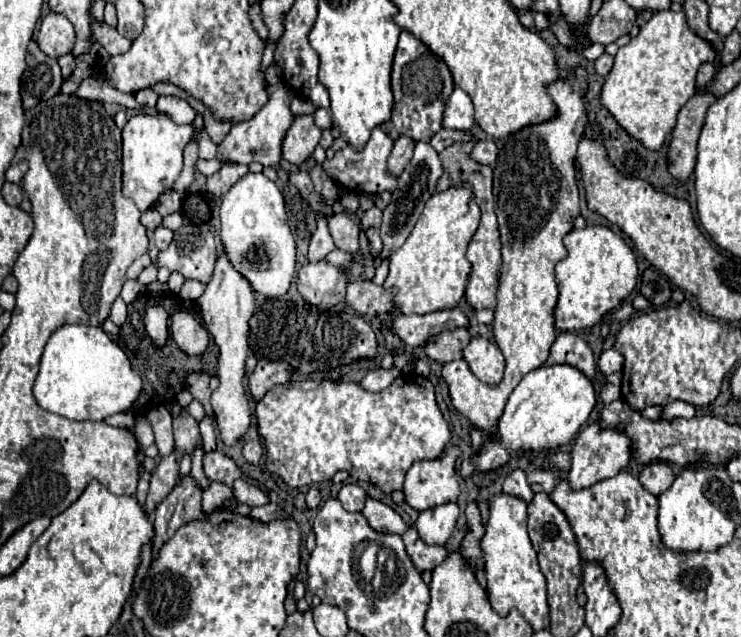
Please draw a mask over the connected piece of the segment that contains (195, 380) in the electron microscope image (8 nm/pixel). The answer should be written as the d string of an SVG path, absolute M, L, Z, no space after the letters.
M206 372L190 374L188 380L186 380L186 388L192 392L192 396L194 396L196 400L202 402L204 410L210 414L210 412L212 412L212 406L210 406L210 394L212 394L212 390L210 390L208 382L210 382L210 376L208 376Z

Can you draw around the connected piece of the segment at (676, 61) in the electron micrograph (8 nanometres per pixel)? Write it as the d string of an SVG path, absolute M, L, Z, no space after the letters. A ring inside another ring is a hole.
M656 12L640 28L638 36L614 56L614 68L602 86L600 100L630 136L646 148L658 150L676 126L680 108L696 94L696 72L700 64L714 64L714 60L714 46L690 30L684 12Z

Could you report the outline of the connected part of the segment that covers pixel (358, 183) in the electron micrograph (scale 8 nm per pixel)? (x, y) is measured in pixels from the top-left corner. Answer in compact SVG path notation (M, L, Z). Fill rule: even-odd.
M374 128L370 140L364 146L364 150L356 150L356 148L352 148L348 144L346 148L338 150L332 160L317 163L313 156L310 156L305 165L308 171L315 166L321 166L336 184L340 184L340 186L344 186L344 188L348 188L352 192L370 192L370 194L380 194L380 192L386 192L386 190L392 192L396 188L396 176L390 176L386 172L386 160L390 156L392 144L394 142L392 142L392 138L388 134L384 134L380 128Z

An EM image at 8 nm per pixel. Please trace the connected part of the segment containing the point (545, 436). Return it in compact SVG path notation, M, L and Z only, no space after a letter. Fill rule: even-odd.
M554 364L540 366L528 372L522 382L510 394L504 414L498 420L498 438L490 440L480 454L472 456L472 460L464 460L460 474L468 476L474 470L488 472L502 466L510 454L530 452L530 450L548 450L568 444L580 426L588 420L592 408L596 404L596 392L592 382L570 364Z

